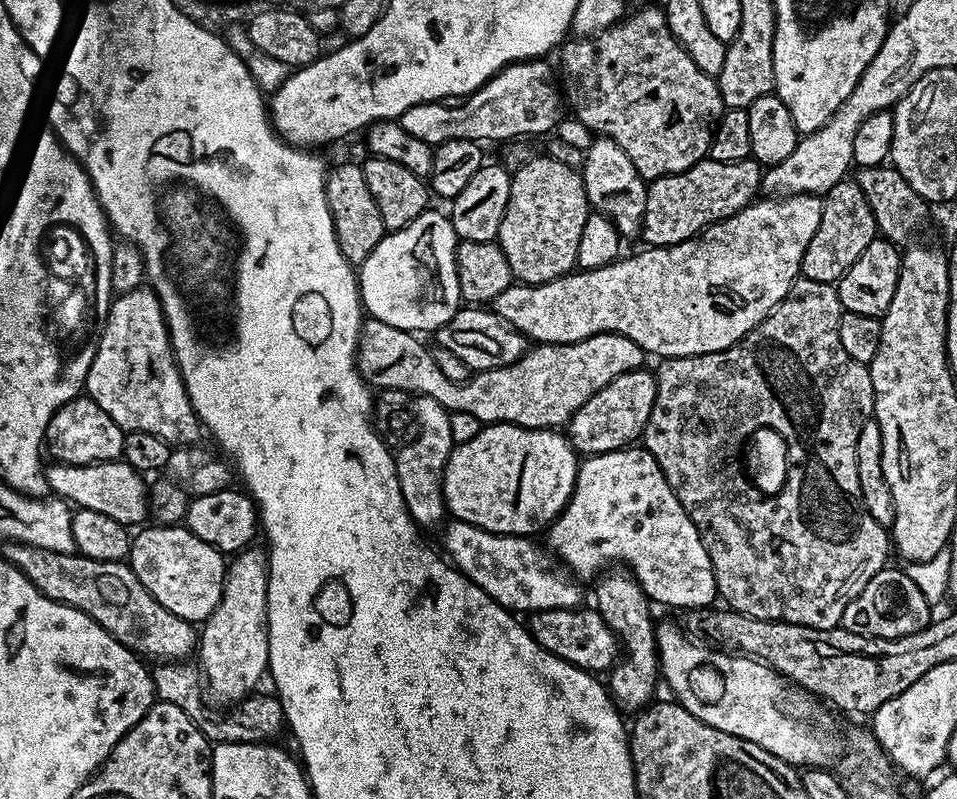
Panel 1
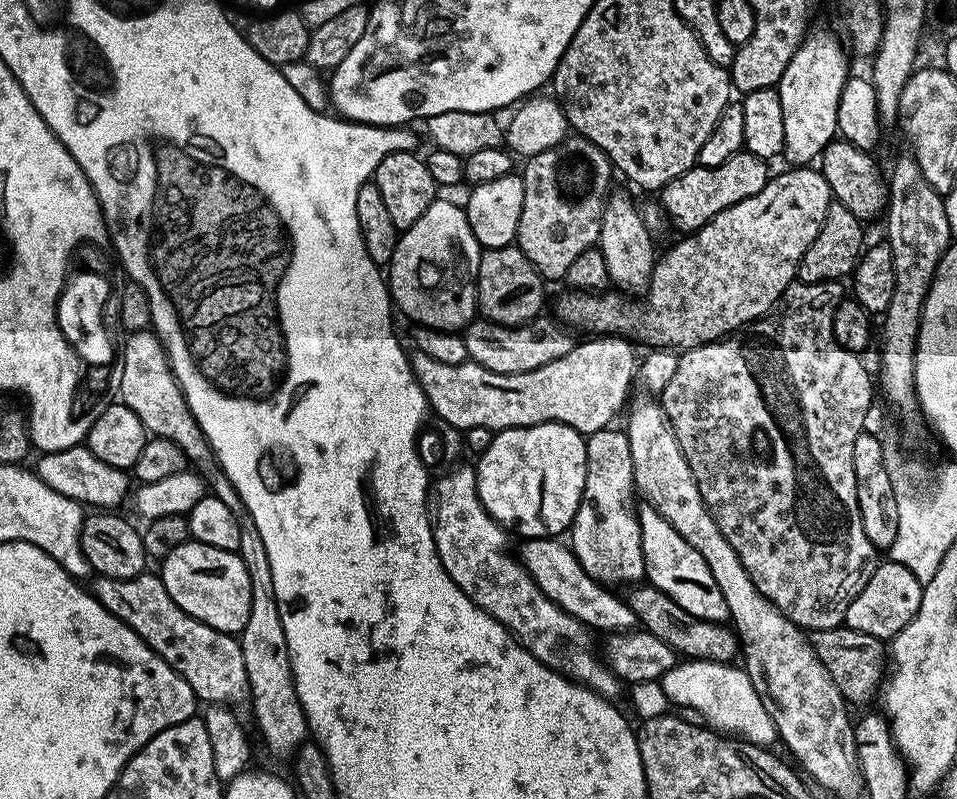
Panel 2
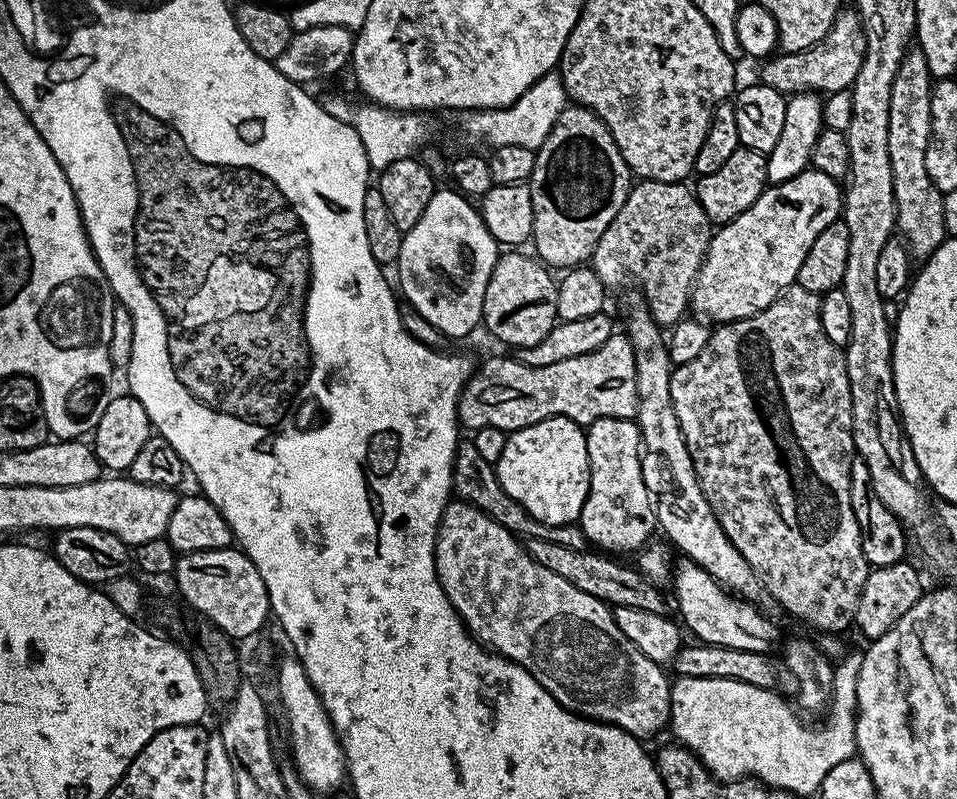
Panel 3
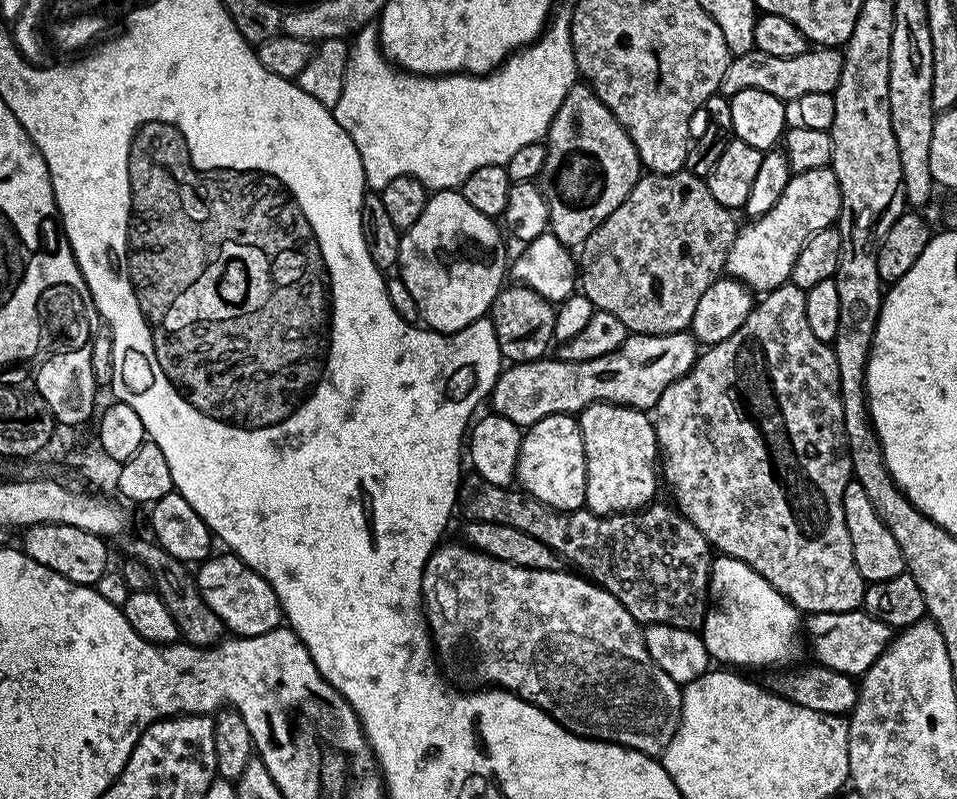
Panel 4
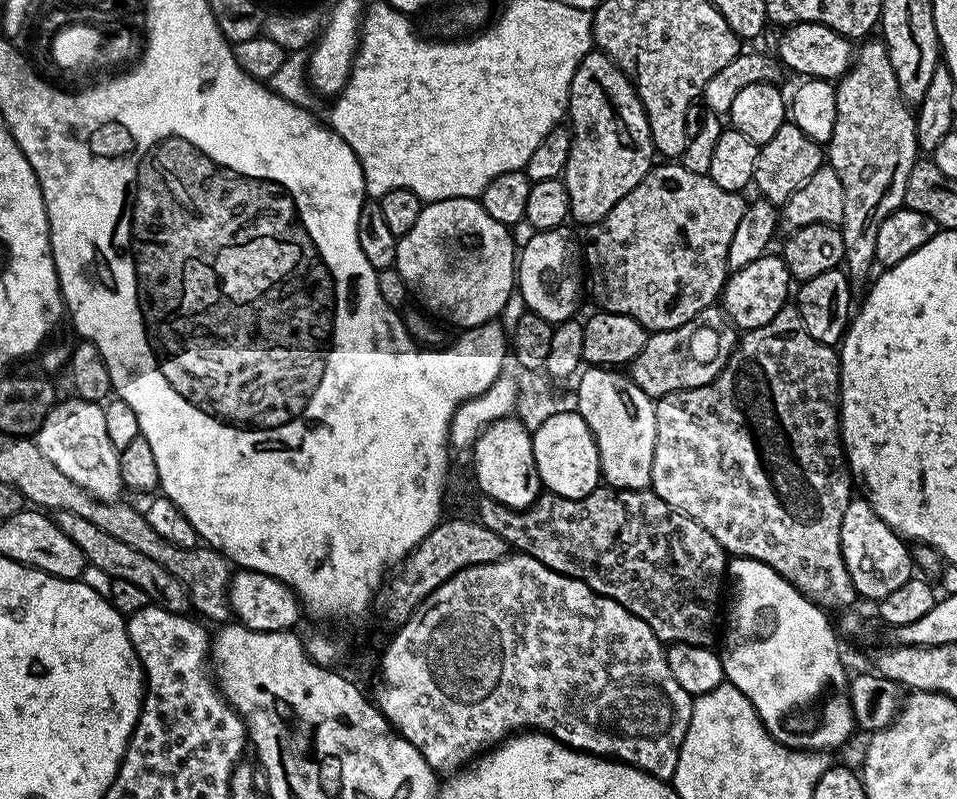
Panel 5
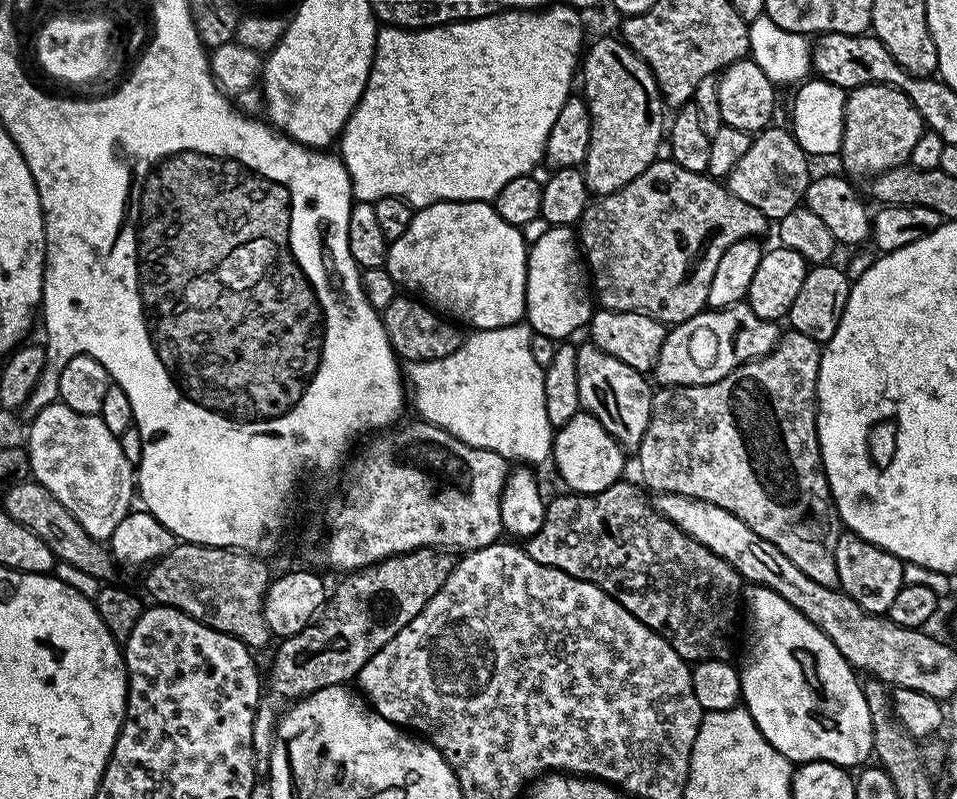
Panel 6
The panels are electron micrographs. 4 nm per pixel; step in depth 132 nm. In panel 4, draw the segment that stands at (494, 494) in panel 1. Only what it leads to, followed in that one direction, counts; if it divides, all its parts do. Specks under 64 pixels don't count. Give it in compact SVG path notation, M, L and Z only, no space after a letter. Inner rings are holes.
M572 414L547 416L531 425L520 438L515 479L523 491L552 508L574 512L585 507L586 458L579 419Z

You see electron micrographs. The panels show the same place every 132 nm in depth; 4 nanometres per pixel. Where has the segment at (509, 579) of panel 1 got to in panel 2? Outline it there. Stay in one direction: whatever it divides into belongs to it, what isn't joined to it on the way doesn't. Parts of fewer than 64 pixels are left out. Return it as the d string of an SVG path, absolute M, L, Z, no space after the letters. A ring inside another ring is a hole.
M528 538L518 551L518 559L524 568L534 578L538 590L550 598L566 614L581 620L593 630L601 628L604 634L614 632L627 632L637 627L636 615L634 610L620 597L615 596L615 591L609 590L605 585L599 584L578 562L578 558L572 553L571 547L567 543L561 542L556 538Z

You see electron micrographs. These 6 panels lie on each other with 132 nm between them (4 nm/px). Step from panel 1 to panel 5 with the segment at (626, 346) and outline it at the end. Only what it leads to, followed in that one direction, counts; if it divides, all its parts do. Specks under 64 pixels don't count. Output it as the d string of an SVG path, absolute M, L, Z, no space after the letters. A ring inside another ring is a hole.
M716 306L707 308L699 312L690 322L686 322L686 326L651 333L646 346L642 346L642 354L638 354L638 358L634 358L631 362L632 381L646 395L653 398L671 392L681 392L684 388L711 384L726 366L737 339L737 329L723 311Z

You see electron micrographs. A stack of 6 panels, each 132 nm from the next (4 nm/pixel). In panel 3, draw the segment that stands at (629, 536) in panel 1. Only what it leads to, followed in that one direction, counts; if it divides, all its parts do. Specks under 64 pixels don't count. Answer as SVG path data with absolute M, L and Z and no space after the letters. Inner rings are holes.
M687 558L681 561L674 568L674 585L676 584L676 604L680 607L679 619L683 627L687 631L689 628L701 644L771 653L772 643L779 638L780 632L764 617L767 615L762 614L755 604L741 602L735 595L721 588L710 574L706 574L706 570L702 570L702 566Z

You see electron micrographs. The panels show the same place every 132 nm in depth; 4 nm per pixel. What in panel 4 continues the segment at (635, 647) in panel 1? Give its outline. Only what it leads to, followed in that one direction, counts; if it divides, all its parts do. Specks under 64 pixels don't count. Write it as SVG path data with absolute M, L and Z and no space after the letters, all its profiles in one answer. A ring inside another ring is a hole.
M592 404L578 416L582 446L586 458L586 494L588 511L596 516L617 516L619 512L638 512L657 499L658 445L656 425L647 411L628 408L624 404Z

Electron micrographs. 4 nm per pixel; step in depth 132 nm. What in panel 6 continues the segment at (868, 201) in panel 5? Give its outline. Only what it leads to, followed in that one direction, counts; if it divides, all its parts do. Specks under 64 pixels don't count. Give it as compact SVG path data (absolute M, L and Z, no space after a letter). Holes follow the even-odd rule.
M867 84L851 89L845 102L844 129L838 160L844 163L843 171L849 177L868 176L875 178L881 172L899 168L908 164L910 150L918 143L918 138L926 131L926 125L918 110L912 105L910 97L901 88L892 88L888 84Z

